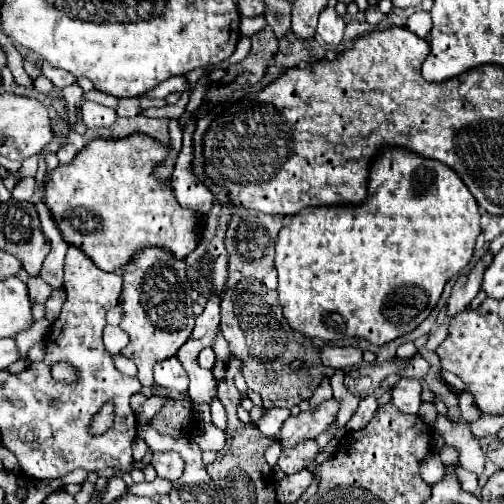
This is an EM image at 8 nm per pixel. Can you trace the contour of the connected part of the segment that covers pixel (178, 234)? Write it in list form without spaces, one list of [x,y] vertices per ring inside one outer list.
[[[134,133],[122,139],[94,139],[76,153],[72,163],[52,169],[42,189],[42,203],[50,209],[52,219],[60,229],[64,241],[92,257],[92,263],[102,271],[116,273],[140,247],[160,245],[170,249],[178,259],[184,259],[188,253],[192,253],[196,249],[196,213],[182,209],[172,193],[170,183],[160,183],[152,175],[152,167],[162,161],[166,153],[166,145],[156,143],[148,135]]]

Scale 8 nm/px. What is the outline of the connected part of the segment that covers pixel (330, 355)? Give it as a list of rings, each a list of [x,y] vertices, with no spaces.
[[[324,345],[320,347],[320,359],[322,365],[328,367],[354,367],[362,361],[362,351],[356,345],[346,345],[346,347],[332,347],[332,345]]]

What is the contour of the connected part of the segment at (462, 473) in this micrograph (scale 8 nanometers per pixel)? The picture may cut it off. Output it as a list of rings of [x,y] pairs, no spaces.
[[[461,466],[456,469],[456,474],[463,490],[474,493],[478,487],[478,477],[476,474],[466,471]]]

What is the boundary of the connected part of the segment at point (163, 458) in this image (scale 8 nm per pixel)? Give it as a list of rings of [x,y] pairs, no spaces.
[[[168,451],[168,453],[154,453],[152,455],[152,465],[158,473],[158,477],[176,481],[182,477],[184,471],[184,459],[176,453],[176,451]]]

